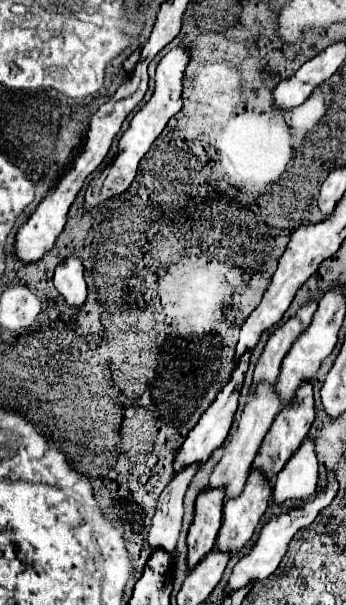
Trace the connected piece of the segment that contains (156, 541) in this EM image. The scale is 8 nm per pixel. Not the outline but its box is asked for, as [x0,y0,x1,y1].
[147,467,197,555]

